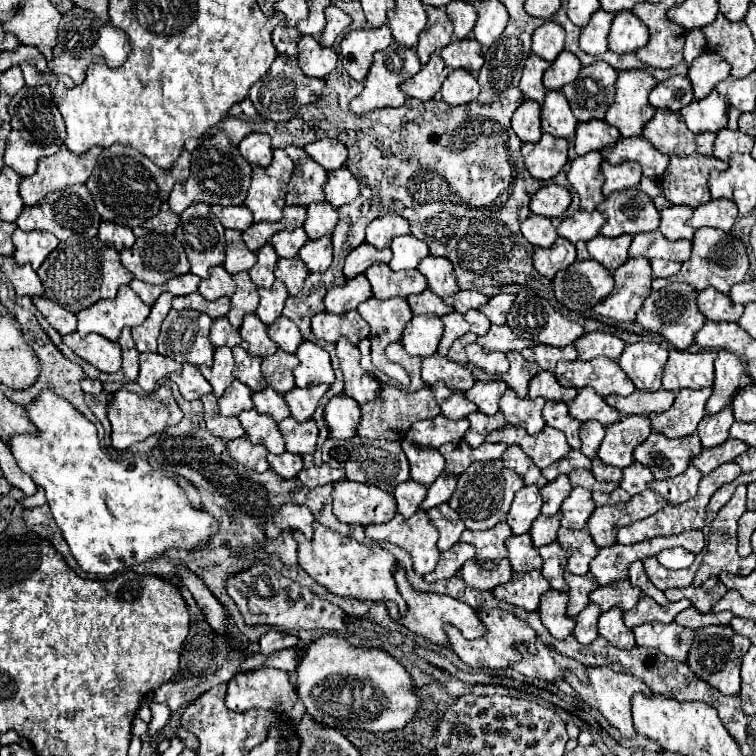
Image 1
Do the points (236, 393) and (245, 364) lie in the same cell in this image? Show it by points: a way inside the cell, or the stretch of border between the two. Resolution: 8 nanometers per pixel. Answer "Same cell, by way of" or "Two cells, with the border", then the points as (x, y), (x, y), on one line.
Two cells, with the border (235, 379), (243, 381), (253, 391), (253, 393)

